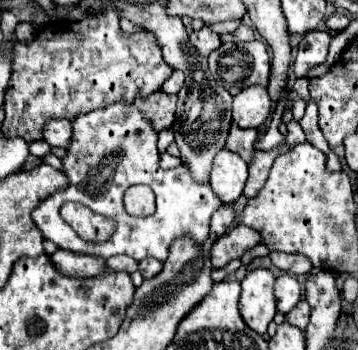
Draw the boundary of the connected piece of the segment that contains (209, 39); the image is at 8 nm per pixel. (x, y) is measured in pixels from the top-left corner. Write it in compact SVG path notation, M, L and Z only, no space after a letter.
M203 26L201 30L193 30L191 32L191 44L199 50L199 54L209 56L213 50L217 50L221 46L219 42L219 34L213 32L209 26Z

